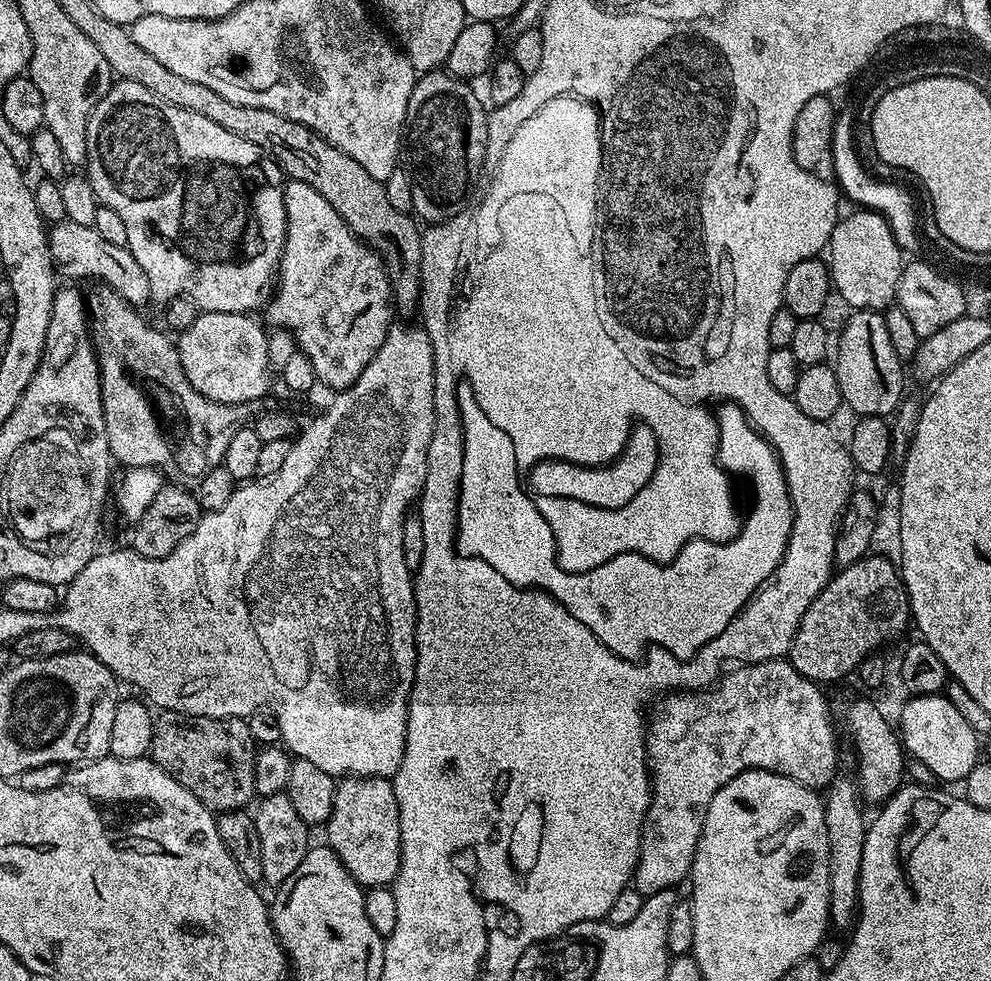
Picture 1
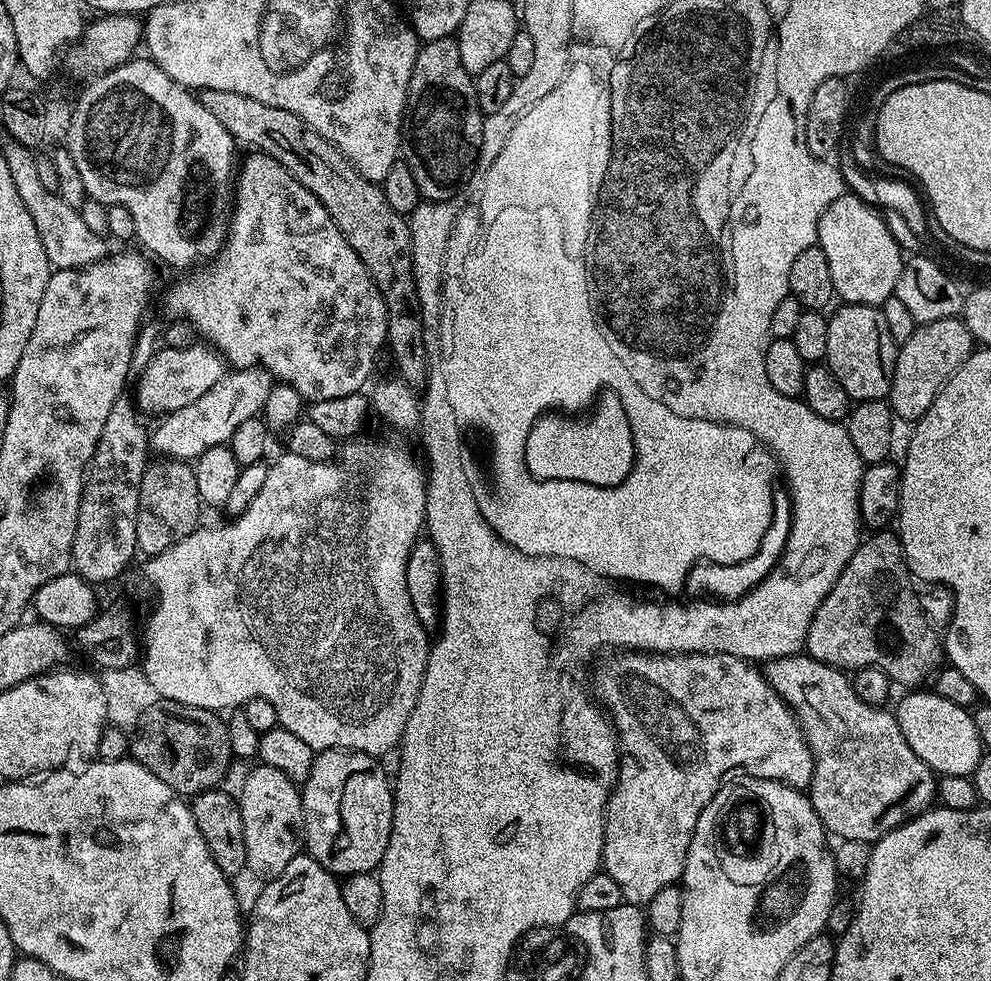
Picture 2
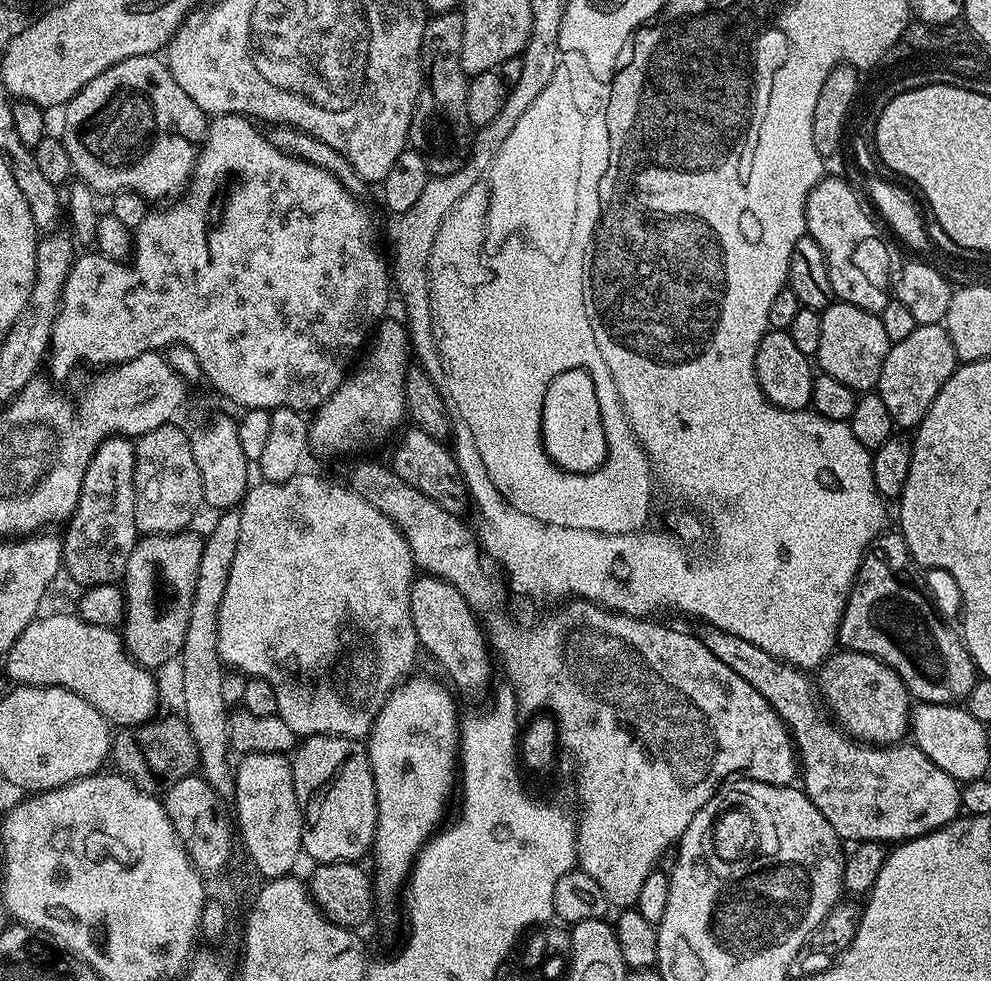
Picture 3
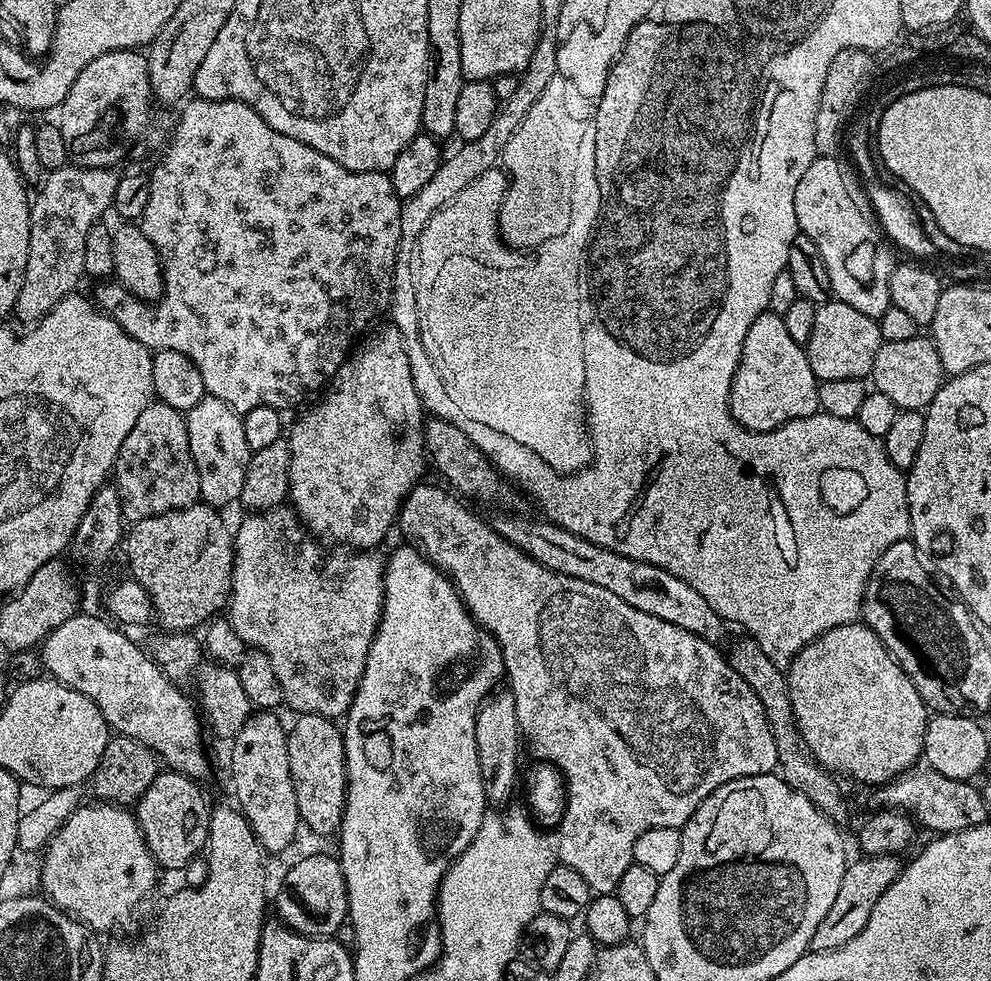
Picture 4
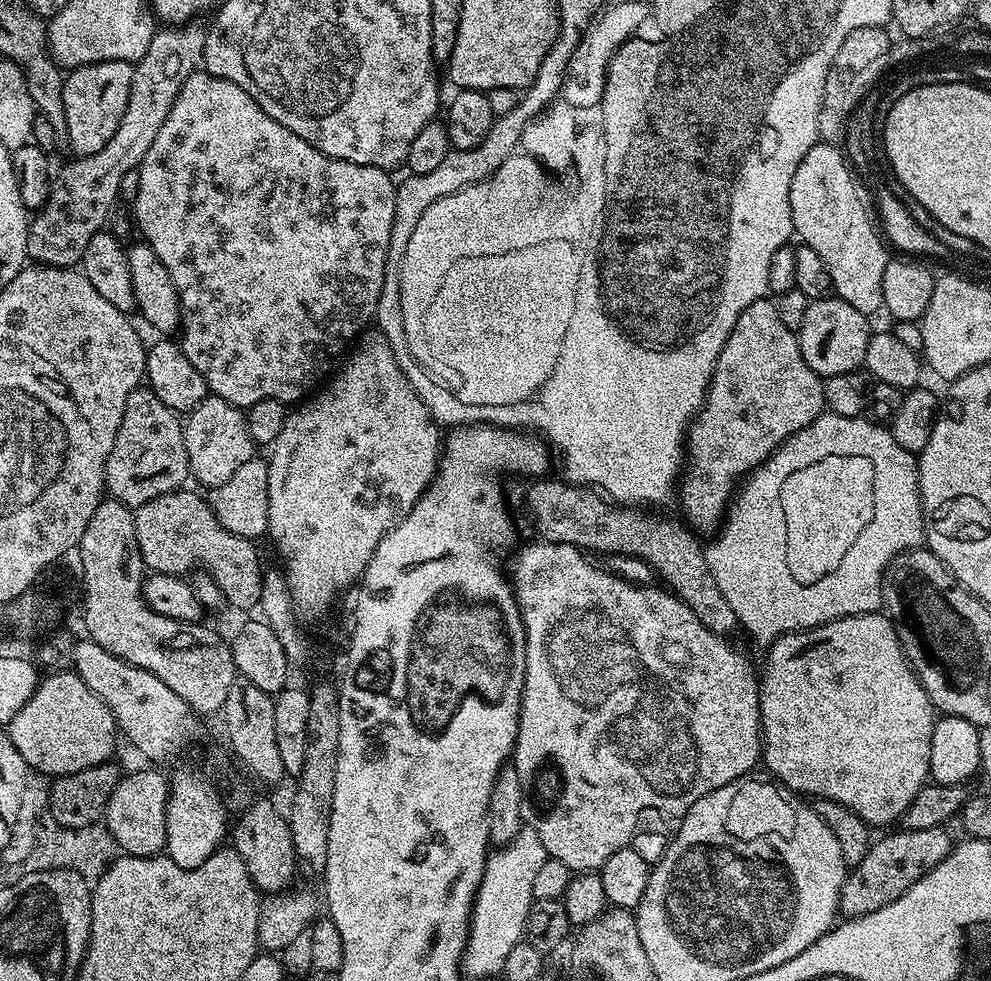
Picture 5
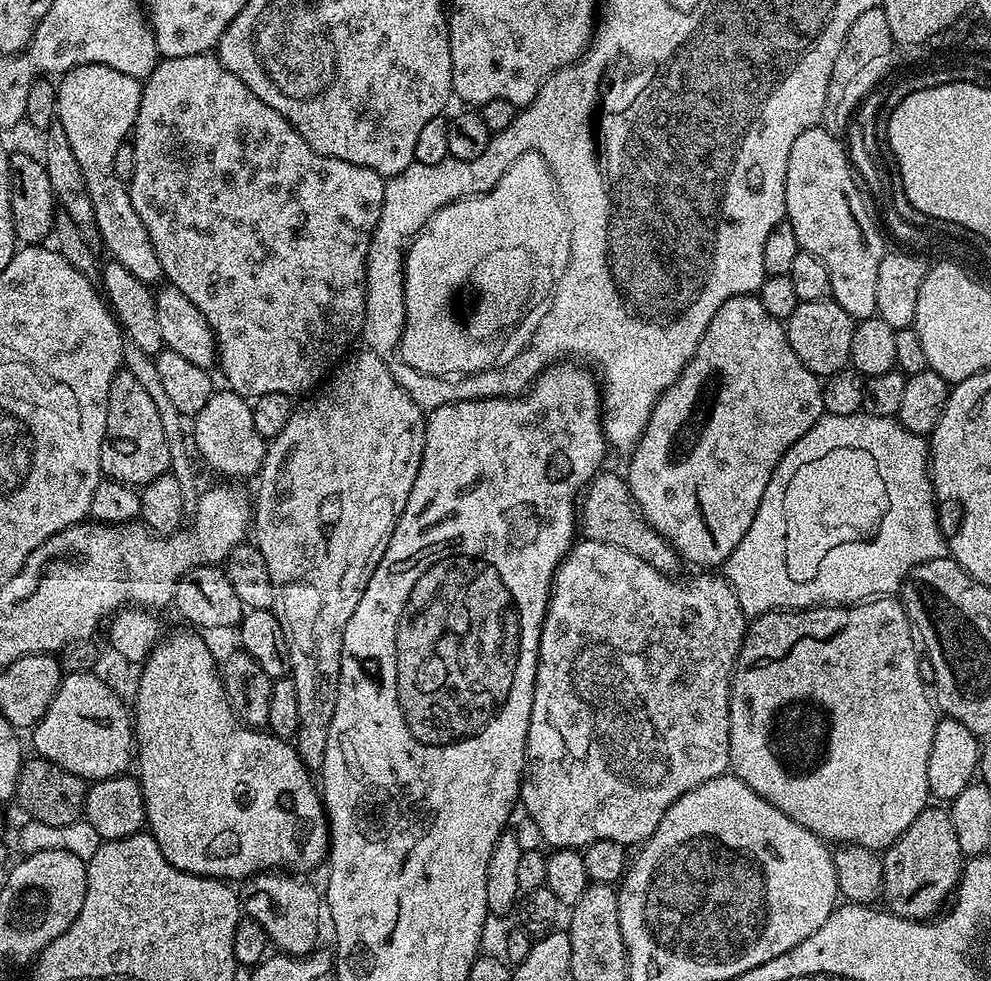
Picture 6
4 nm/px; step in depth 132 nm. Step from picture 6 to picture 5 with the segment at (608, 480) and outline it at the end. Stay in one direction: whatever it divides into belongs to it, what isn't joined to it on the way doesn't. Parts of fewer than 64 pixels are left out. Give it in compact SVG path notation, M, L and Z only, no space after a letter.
M536 478L524 492L524 512L532 519L536 532L541 541L546 544L572 544L588 554L604 552L608 556L633 556L652 567L653 573L665 580L667 591L671 592L714 634L727 637L728 632L738 628L738 621L734 610L730 610L730 602L722 598L722 590L718 590L718 582L714 582L714 574L710 574L710 566L704 557L705 549L700 548L696 541L697 535L683 523L667 520L664 516L651 516L651 511L637 510L632 506L621 506L607 498L599 491L579 484L569 484L563 479L548 480L549 478Z

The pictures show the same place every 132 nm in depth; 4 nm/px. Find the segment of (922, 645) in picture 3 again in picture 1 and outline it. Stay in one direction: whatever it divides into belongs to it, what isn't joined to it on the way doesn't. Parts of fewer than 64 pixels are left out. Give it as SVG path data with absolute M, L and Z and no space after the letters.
M869 554L839 569L820 591L818 598L814 598L810 610L802 614L802 622L796 626L790 659L798 674L827 686L831 680L840 680L851 672L853 675L868 655L879 653L883 644L894 643L907 628L910 628L908 591L904 589L899 567L884 556Z

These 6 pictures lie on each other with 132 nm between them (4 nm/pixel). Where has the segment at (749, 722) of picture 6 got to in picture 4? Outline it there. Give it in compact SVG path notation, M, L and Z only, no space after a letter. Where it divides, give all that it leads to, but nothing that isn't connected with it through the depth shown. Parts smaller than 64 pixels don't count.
M853 622L838 626L834 630L826 630L826 634L822 634L814 642L810 642L792 659L791 664L787 665L786 675L788 689L790 690L790 702L796 719L796 729L802 734L806 746L810 746L812 757L823 768L827 768L829 772L839 774L841 777L853 776L854 779L861 780L864 784L872 784L871 786L883 786L895 780L897 776L909 771L915 765L912 763L916 759L918 761L921 759L924 750L924 735L928 729L930 719L930 709L918 694L914 682L910 682L906 670L902 670L902 666L898 666L898 662L892 657L890 650L886 650L886 646L880 641L878 634L874 634L874 630L869 628L867 624Z

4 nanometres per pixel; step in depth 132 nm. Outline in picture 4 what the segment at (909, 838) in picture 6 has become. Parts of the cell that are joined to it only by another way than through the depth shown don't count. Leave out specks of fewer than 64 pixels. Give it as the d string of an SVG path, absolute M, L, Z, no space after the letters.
M861 855L860 860L853 859L842 874L842 886L838 886L838 895L826 918L818 922L818 930L814 930L814 938L810 945L811 951L829 952L835 948L844 948L850 938L854 938L870 922L870 914L874 914L874 906L878 906L878 898L890 890L902 871L902 860L899 855L867 856Z

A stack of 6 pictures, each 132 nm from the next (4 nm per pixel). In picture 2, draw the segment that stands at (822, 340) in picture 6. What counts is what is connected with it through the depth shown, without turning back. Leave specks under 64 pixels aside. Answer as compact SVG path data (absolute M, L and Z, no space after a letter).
M841 303L836 313L828 316L828 337L824 360L829 370L842 382L853 400L887 400L894 378L897 345L890 338L886 318L879 307L870 304Z

